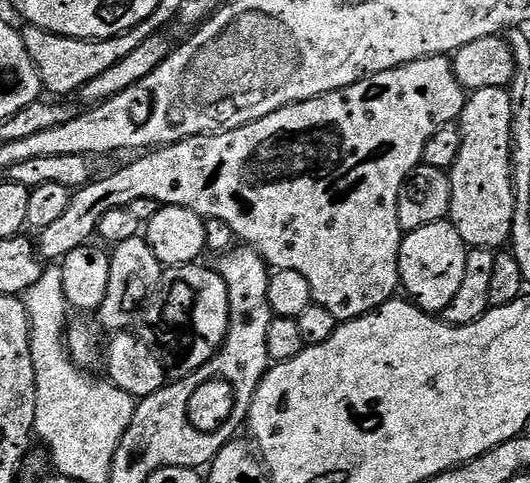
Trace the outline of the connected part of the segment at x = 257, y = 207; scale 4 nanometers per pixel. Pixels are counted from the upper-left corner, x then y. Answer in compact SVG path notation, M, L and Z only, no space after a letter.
M432 55L426 59L404 63L395 69L387 69L383 73L369 75L355 85L347 85L338 91L332 91L302 103L292 103L286 107L280 107L275 113L271 113L254 123L236 127L233 131L192 135L190 139L184 139L167 147L150 150L148 153L142 154L145 155L142 159L137 159L134 163L129 163L126 167L111 172L110 175L103 176L104 174L102 174L100 177L86 183L84 187L76 188L70 194L67 210L52 225L47 225L47 229L43 229L36 236L37 251L41 254L42 260L45 261L65 259L67 253L79 249L94 238L99 221L106 213L111 213L111 209L116 207L128 209L131 201L139 201L139 197L147 197L159 201L164 206L186 207L205 219L218 219L226 225L231 225L231 229L237 234L238 240L259 252L262 259L269 264L273 271L294 271L303 276L307 281L307 285L311 285L313 303L316 306L327 309L327 313L331 313L331 317L335 317L339 321L357 319L361 315L366 315L369 311L376 311L378 307L382 307L389 299L398 294L401 274L397 262L399 261L399 249L401 248L403 232L399 225L397 202L399 201L401 187L405 184L405 178L421 163L423 145L427 145L431 133L435 133L435 129L439 129L443 125L457 123L460 120L461 111L465 108L466 98L467 92L462 89L455 77L452 62L446 56Z

